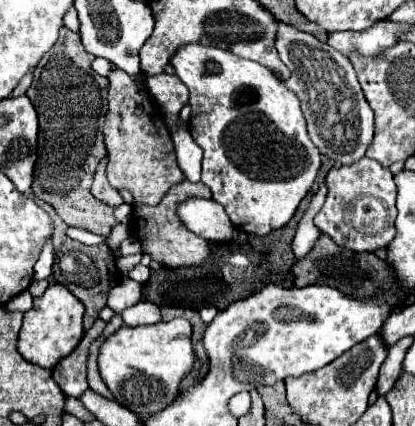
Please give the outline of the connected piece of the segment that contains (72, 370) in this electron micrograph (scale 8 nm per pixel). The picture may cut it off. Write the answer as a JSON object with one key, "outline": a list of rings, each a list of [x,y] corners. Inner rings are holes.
{"outline":[[[95,320],[95,324],[85,332],[79,346],[69,356],[59,360],[59,364],[53,368],[53,380],[59,384],[63,394],[79,398],[79,394],[83,394],[89,388],[87,368],[85,368],[87,350],[89,344],[103,332],[103,326],[105,326],[103,320]]]}

